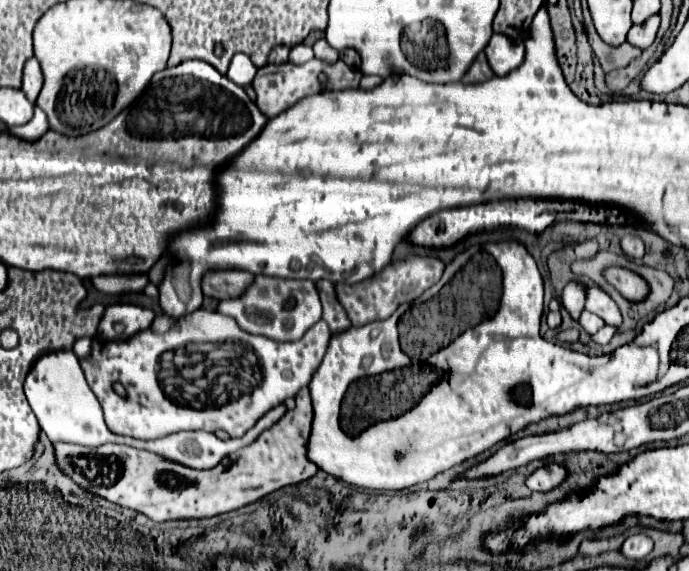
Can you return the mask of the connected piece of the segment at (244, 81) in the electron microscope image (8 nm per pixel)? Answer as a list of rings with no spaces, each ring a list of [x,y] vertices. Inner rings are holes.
[[[236,53],[230,61],[230,71],[228,71],[228,77],[232,77],[232,81],[240,87],[244,85],[250,85],[252,83],[252,77],[256,75],[256,65],[252,65],[250,57],[244,55],[244,53]]]

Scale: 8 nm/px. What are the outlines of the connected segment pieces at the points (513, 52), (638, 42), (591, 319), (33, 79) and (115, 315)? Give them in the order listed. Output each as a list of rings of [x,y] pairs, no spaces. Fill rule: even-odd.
[[[496,33],[490,39],[490,43],[484,51],[486,51],[488,63],[496,75],[508,75],[516,67],[520,67],[524,61],[524,53],[526,53],[522,41],[516,43],[510,37],[504,37],[500,33]]]
[[[656,13],[644,25],[632,25],[632,29],[628,33],[628,41],[640,49],[646,49],[654,43],[658,27],[660,27],[660,15]]]
[[[582,311],[582,315],[580,315],[580,325],[588,331],[588,333],[596,333],[602,325],[604,325],[604,321],[600,319],[600,317],[596,317],[594,313],[588,313],[588,311]]]
[[[30,57],[26,61],[23,69],[22,89],[26,93],[26,97],[34,103],[40,89],[42,89],[42,83],[44,83],[44,75],[42,75],[42,69],[40,69],[40,63],[36,61],[36,57]]]
[[[117,303],[106,307],[98,331],[104,335],[104,339],[128,339],[136,331],[148,329],[152,319],[154,313],[150,309]]]

